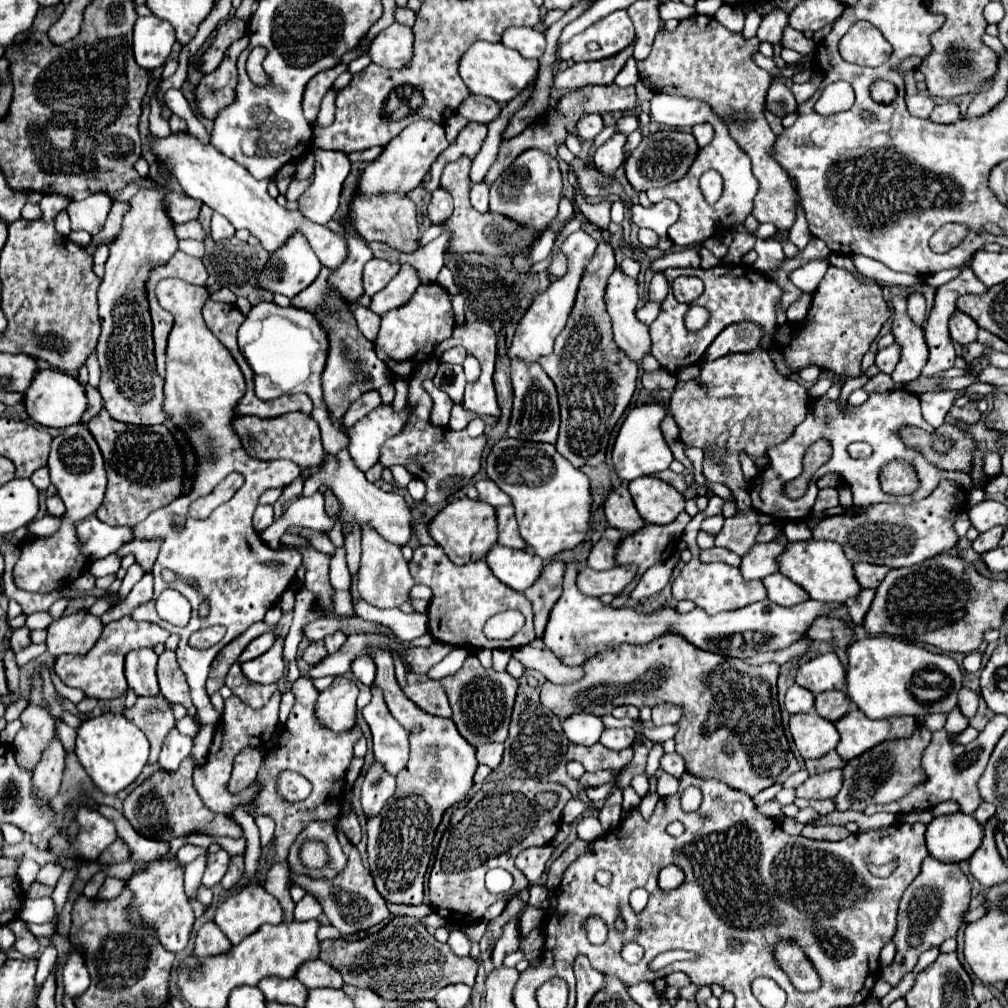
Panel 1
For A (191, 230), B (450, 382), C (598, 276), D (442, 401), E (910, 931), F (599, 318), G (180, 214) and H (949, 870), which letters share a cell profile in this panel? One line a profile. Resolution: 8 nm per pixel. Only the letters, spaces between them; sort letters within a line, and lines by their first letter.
A
B
C F
D
E H
G

